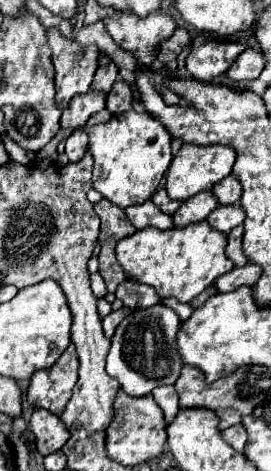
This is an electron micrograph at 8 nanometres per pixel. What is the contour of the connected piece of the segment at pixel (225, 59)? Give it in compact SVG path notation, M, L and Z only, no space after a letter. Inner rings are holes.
M197 36L187 56L187 72L195 80L211 82L213 78L221 76L245 48L247 46L241 40L231 42Z

